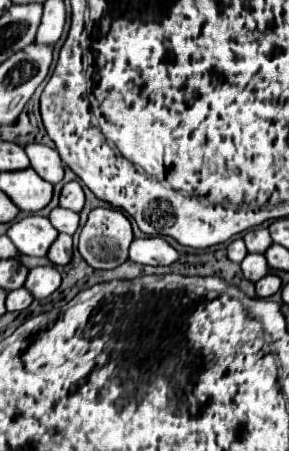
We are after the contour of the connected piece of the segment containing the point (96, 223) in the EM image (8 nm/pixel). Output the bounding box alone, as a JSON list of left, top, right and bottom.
[80,208,134,270]

